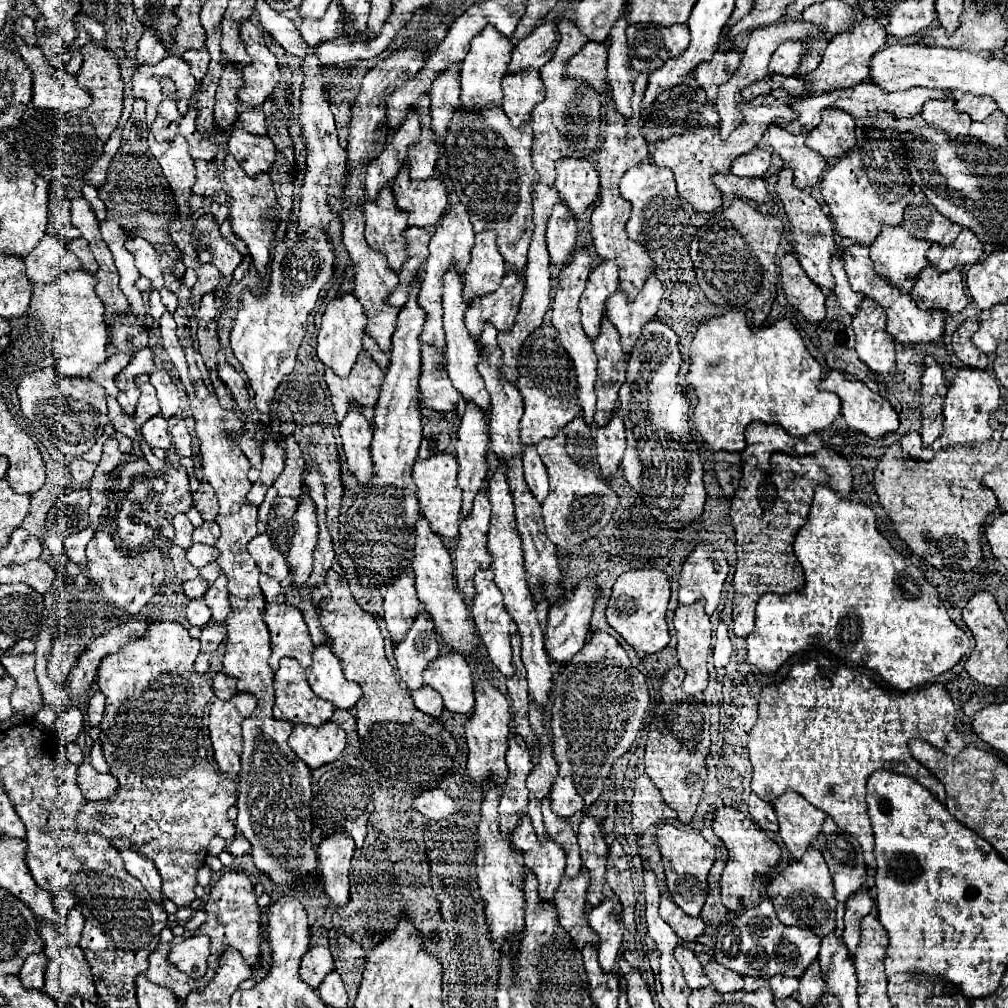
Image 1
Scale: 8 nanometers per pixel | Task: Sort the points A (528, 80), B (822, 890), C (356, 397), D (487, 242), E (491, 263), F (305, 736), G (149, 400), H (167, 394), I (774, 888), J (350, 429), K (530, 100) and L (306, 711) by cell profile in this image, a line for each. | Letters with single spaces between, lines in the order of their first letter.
A K
B I
C
D E
F
G
H
J
L

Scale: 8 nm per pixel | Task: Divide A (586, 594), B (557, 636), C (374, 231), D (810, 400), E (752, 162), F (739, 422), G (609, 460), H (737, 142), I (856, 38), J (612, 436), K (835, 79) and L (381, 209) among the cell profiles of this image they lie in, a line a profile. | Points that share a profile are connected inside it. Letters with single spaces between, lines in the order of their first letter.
A B
C L
D F
E
G J
H
I K

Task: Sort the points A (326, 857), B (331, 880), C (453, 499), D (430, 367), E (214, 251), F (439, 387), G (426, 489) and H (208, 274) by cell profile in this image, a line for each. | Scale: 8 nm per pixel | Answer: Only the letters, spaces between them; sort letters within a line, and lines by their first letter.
A B
C G
D F
E
H

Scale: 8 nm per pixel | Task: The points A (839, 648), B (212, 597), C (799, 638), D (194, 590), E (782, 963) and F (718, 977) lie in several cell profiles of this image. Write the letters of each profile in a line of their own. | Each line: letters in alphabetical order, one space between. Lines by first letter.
A C
B
D
E
F

